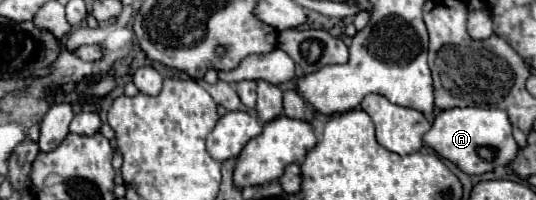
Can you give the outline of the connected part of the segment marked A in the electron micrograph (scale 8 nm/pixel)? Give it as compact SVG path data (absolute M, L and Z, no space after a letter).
M455 108L443 110L435 116L431 130L425 134L425 144L431 146L441 158L453 162L465 174L485 174L497 166L507 166L519 152L511 134L513 126L505 110L485 108Z

